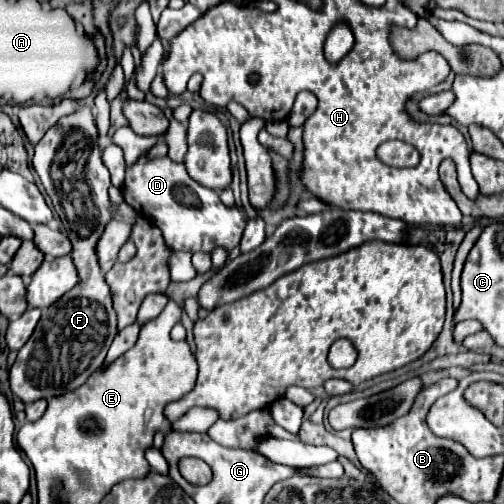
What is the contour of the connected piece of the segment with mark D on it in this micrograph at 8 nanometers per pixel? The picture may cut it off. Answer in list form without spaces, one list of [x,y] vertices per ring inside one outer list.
[[[142,156],[132,168],[126,170],[122,194],[126,204],[160,228],[170,250],[210,254],[214,248],[224,248],[230,252],[240,244],[244,226],[248,222],[242,206],[224,206],[214,190],[204,190],[204,186],[192,182],[186,166],[170,160],[168,156],[154,160],[146,160],[146,156]]]

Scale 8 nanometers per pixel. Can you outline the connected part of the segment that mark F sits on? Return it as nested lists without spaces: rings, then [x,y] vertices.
[[[82,106],[60,118],[60,122],[56,122],[56,126],[52,126],[36,144],[32,166],[66,228],[68,240],[72,242],[72,260],[80,272],[80,282],[76,288],[68,290],[64,298],[58,298],[52,306],[42,310],[34,334],[22,346],[10,368],[10,390],[26,406],[40,398],[52,398],[76,390],[84,384],[104,362],[106,352],[118,334],[110,288],[94,254],[94,246],[106,222],[112,220],[112,214],[108,200],[110,174],[102,162],[92,110]]]

